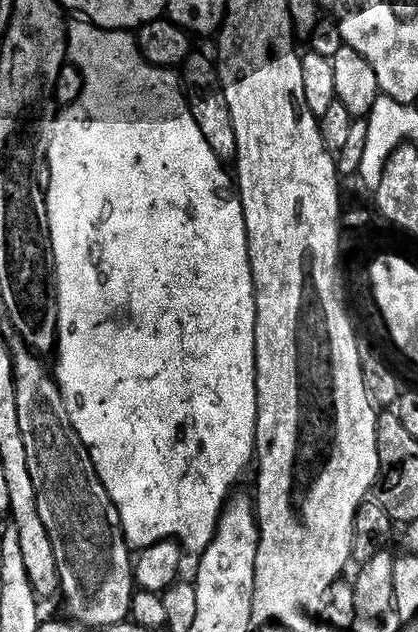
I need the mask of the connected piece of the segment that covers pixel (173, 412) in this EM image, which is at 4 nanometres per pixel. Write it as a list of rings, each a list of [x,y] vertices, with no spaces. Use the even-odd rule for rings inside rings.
[[[76,18],[76,19],[73,19],[73,20],[76,20],[76,21],[74,21],[74,22],[73,22],[73,24],[72,24],[72,21],[71,21],[71,23],[69,23],[69,24],[68,24],[68,25],[67,25],[67,30],[68,30],[68,60],[69,60],[69,61],[71,61],[71,63],[72,63],[72,64],[73,64],[73,65],[75,65],[75,67],[77,67],[77,68],[79,68],[79,69],[80,69],[80,74],[81,74],[81,76],[83,76],[83,77],[84,77],[84,88],[83,88],[83,90],[81,90],[81,92],[80,92],[80,97],[79,97],[79,98],[77,98],[77,99],[76,99],[76,100],[75,100],[75,101],[74,101],[74,102],[73,102],[73,104],[70,104],[70,105],[67,105],[67,107],[65,107],[65,108],[64,108],[64,109],[63,109],[63,111],[61,111],[61,112],[64,112],[64,113],[62,113],[62,114],[61,114],[61,116],[60,116],[60,113],[59,113],[59,116],[58,116],[58,119],[57,119],[57,120],[56,120],[56,121],[55,121],[55,123],[53,123],[53,126],[52,126],[52,130],[51,130],[51,133],[50,133],[50,139],[49,139],[49,142],[48,142],[48,150],[47,150],[47,153],[46,153],[46,165],[47,165],[47,164],[48,164],[48,184],[47,184],[47,180],[46,180],[46,199],[47,199],[47,202],[48,202],[48,229],[49,229],[49,230],[50,230],[50,238],[51,238],[51,239],[52,239],[52,262],[53,262],[53,265],[54,265],[54,279],[55,279],[55,281],[56,281],[56,305],[57,305],[57,306],[58,306],[58,343],[57,343],[57,345],[56,345],[56,347],[55,347],[55,349],[54,349],[54,357],[55,357],[55,356],[56,356],[56,368],[55,368],[55,367],[54,367],[54,379],[55,379],[55,382],[56,382],[56,384],[57,384],[57,385],[58,385],[58,387],[59,387],[59,388],[60,388],[60,393],[61,393],[61,394],[62,394],[62,398],[63,398],[63,399],[64,399],[64,401],[65,401],[65,402],[66,402],[66,414],[70,414],[70,422],[71,422],[71,423],[72,423],[72,425],[73,425],[73,426],[74,426],[74,430],[75,430],[75,431],[76,431],[76,433],[77,433],[77,434],[79,434],[79,435],[80,435],[80,437],[81,437],[81,438],[82,438],[82,442],[83,442],[83,443],[84,443],[84,445],[85,445],[85,446],[86,446],[86,447],[88,447],[88,453],[89,453],[89,454],[90,454],[90,458],[91,458],[91,459],[92,459],[92,461],[93,461],[93,462],[94,462],[94,466],[95,466],[95,467],[96,467],[96,473],[97,473],[97,474],[98,474],[98,478],[99,478],[99,479],[100,479],[100,481],[101,481],[101,482],[102,482],[102,483],[104,483],[104,488],[105,488],[105,489],[106,489],[106,491],[107,491],[107,492],[108,492],[108,493],[109,493],[109,494],[110,494],[110,498],[111,498],[111,499],[112,499],[112,501],[113,501],[113,502],[114,502],[114,506],[115,506],[115,507],[116,507],[116,509],[117,509],[117,510],[118,510],[118,514],[119,514],[119,515],[120,515],[120,528],[121,528],[121,529],[122,529],[122,531],[123,531],[123,532],[124,532],[124,540],[125,540],[125,542],[127,542],[127,544],[128,544],[128,547],[129,547],[129,549],[132,549],[132,550],[143,550],[143,549],[145,549],[145,548],[149,548],[149,547],[150,547],[150,546],[154,546],[154,545],[155,545],[155,544],[157,544],[157,543],[158,543],[158,542],[162,542],[162,541],[163,541],[163,540],[174,540],[174,541],[176,541],[176,543],[177,543],[177,544],[179,544],[179,545],[180,545],[180,547],[181,547],[181,549],[183,549],[183,551],[184,551],[184,552],[185,552],[185,553],[188,553],[188,554],[191,554],[191,552],[193,552],[193,554],[199,554],[199,553],[202,553],[202,552],[204,552],[204,551],[206,551],[206,549],[207,549],[207,548],[208,548],[208,547],[209,547],[209,546],[210,546],[210,542],[211,542],[211,541],[212,541],[212,539],[213,539],[213,538],[214,538],[214,534],[215,534],[215,533],[216,533],[216,530],[215,530],[215,528],[216,528],[216,526],[217,526],[217,524],[218,524],[218,522],[219,522],[219,521],[220,521],[220,515],[222,515],[222,514],[223,514],[223,512],[224,512],[224,506],[225,506],[225,504],[227,504],[227,502],[228,502],[228,497],[229,497],[229,496],[231,496],[231,495],[232,495],[232,493],[233,493],[233,491],[234,491],[234,489],[235,489],[235,488],[236,488],[236,487],[237,487],[237,485],[239,485],[239,484],[236,484],[236,483],[238,483],[238,482],[239,482],[239,480],[240,480],[240,475],[242,475],[242,474],[243,474],[243,472],[244,472],[244,471],[246,471],[246,470],[247,470],[247,468],[248,468],[248,467],[250,467],[250,466],[251,466],[251,467],[253,467],[253,464],[254,464],[254,457],[255,457],[255,454],[256,454],[256,419],[257,419],[257,418],[258,418],[258,390],[257,390],[257,389],[256,389],[256,287],[255,287],[255,286],[254,286],[254,278],[253,278],[253,277],[252,277],[252,267],[251,267],[251,266],[250,266],[250,254],[249,254],[249,253],[248,253],[248,235],[247,235],[247,234],[246,234],[246,218],[245,218],[245,217],[244,217],[244,207],[243,207],[243,206],[242,206],[242,202],[241,202],[241,201],[240,201],[240,197],[239,197],[239,195],[238,195],[238,188],[237,188],[237,185],[236,185],[236,184],[235,184],[235,183],[234,183],[234,180],[233,180],[233,177],[232,177],[232,176],[231,176],[231,175],[230,175],[230,172],[229,172],[229,169],[228,169],[228,172],[227,172],[227,170],[226,170],[226,169],[224,169],[224,168],[227,168],[227,167],[226,167],[226,164],[225,164],[225,161],[222,161],[222,160],[219,160],[219,159],[218,159],[218,157],[217,157],[217,156],[216,156],[216,155],[215,155],[215,154],[214,154],[214,150],[210,150],[210,145],[208,145],[208,143],[206,143],[206,138],[202,138],[202,130],[198,130],[198,122],[194,122],[194,114],[193,114],[193,113],[192,113],[192,111],[191,111],[191,110],[190,110],[190,109],[188,109],[188,98],[187,98],[187,96],[185,96],[185,95],[184,95],[184,89],[183,89],[183,87],[182,87],[182,84],[181,84],[181,81],[180,81],[180,80],[179,80],[179,79],[178,79],[178,76],[177,76],[177,73],[176,73],[176,72],[175,72],[175,71],[172,71],[172,70],[169,70],[169,69],[166,69],[166,68],[156,68],[156,67],[154,67],[154,66],[153,66],[153,64],[148,64],[148,63],[147,63],[147,62],[145,62],[145,60],[144,60],[144,55],[143,55],[143,54],[141,54],[141,53],[140,53],[140,48],[139,48],[139,46],[138,46],[138,45],[136,45],[136,37],[135,37],[135,35],[133,35],[133,33],[132,33],[132,32],[131,32],[131,31],[128,31],[128,30],[109,30],[109,29],[107,29],[107,28],[98,28],[98,27],[96,27],[96,25],[95,25],[95,24],[93,24],[93,23],[91,23],[91,22],[89,22],[89,21],[87,21],[87,20],[85,20],[85,19],[83,19],[83,18]]]

